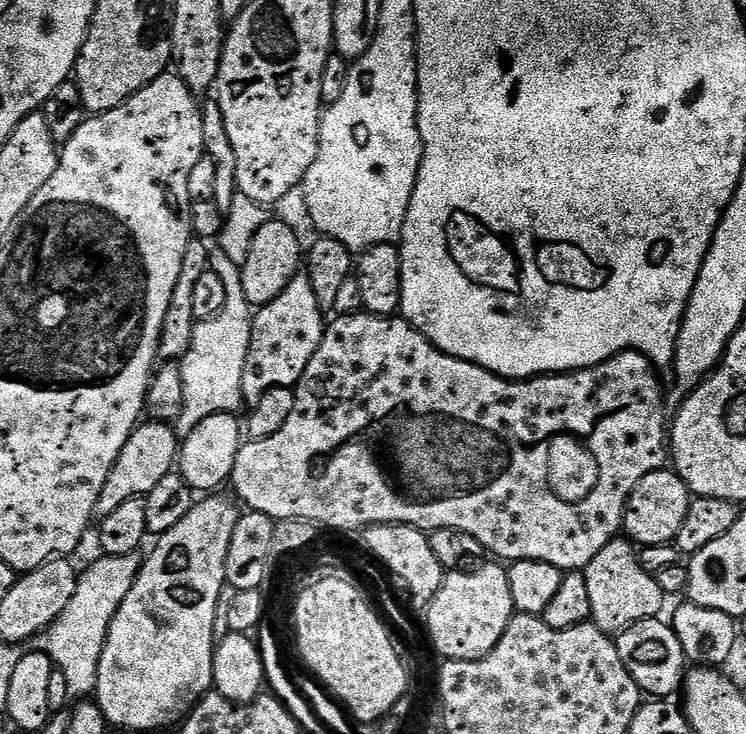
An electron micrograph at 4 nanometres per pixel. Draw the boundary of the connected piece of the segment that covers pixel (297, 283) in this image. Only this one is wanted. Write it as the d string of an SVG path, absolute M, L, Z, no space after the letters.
M298 274L274 298L274 302L259 305L258 311L252 318L252 333L250 334L250 350L246 354L246 370L242 370L242 394L243 403L251 406L257 404L266 394L266 390L275 388L295 389L296 384L306 374L306 366L310 366L310 358L318 350L318 346L324 337L326 327L326 313L320 309L318 294L314 292L314 286L307 274Z

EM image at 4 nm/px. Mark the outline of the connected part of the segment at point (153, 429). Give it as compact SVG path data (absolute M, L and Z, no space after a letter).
M149 420L137 425L126 446L122 446L122 454L118 454L118 462L114 462L106 486L102 486L96 516L103 518L118 510L122 502L130 502L130 498L147 496L150 490L154 490L154 486L158 486L162 478L166 478L166 474L174 471L177 464L178 434L171 425Z

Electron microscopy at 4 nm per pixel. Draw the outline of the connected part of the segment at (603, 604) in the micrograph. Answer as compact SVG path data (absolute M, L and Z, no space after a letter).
M617 538L602 546L594 558L582 569L586 578L586 587L590 593L590 610L592 611L591 623L598 626L598 630L609 634L619 634L635 624L651 621L664 608L666 593L662 586L658 586L655 575L642 570L642 562L638 555L638 548L633 541L627 538Z

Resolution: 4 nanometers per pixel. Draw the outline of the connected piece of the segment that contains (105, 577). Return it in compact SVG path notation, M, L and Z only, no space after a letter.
M136 554L101 555L99 559L94 561L85 572L83 569L79 573L80 581L78 590L74 590L74 598L70 598L66 610L58 614L58 618L42 636L43 651L48 653L55 671L66 674L68 695L72 698L88 698L95 693L98 662L106 646L110 622L114 622L114 614L118 614L122 602L126 602L126 594L130 594L142 563L141 557Z

